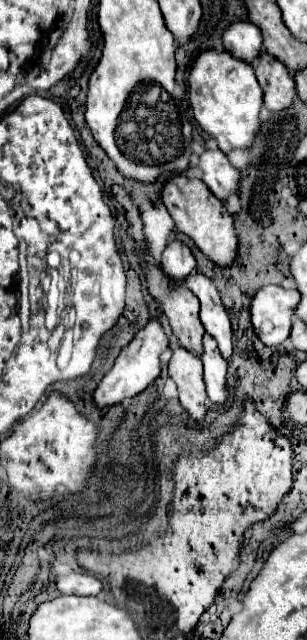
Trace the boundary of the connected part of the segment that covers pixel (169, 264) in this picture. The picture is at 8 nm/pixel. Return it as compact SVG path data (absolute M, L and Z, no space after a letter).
M175 240L169 242L165 252L163 252L163 260L161 260L161 268L165 272L165 276L173 282L173 284L183 284L185 278L195 270L195 258L191 254L191 250Z

